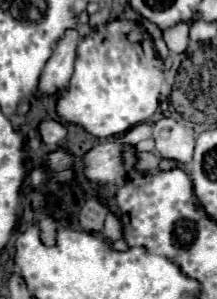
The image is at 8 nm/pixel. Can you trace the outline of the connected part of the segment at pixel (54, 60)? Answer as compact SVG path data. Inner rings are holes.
M70 28L64 32L64 36L58 40L50 60L46 62L40 84L38 84L38 94L54 94L62 88L68 86L74 70L74 56L76 56L76 46L78 46L78 28Z

